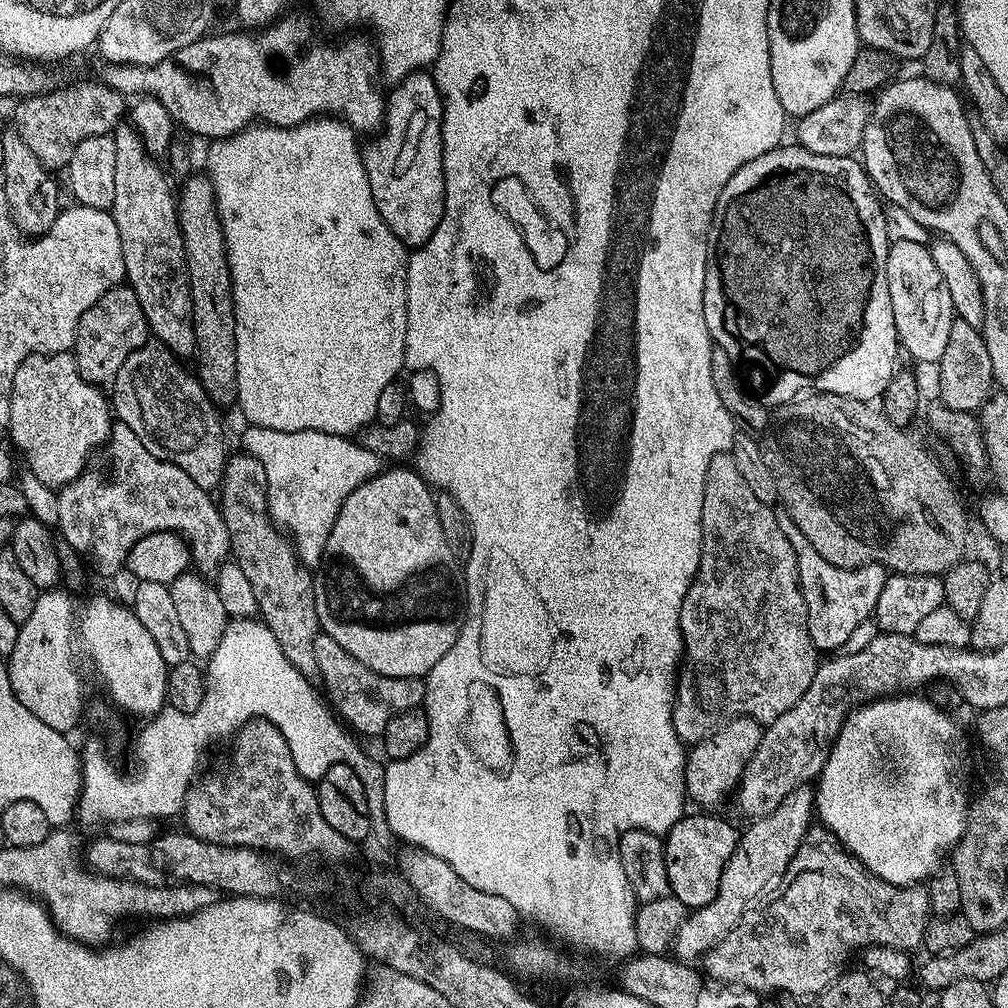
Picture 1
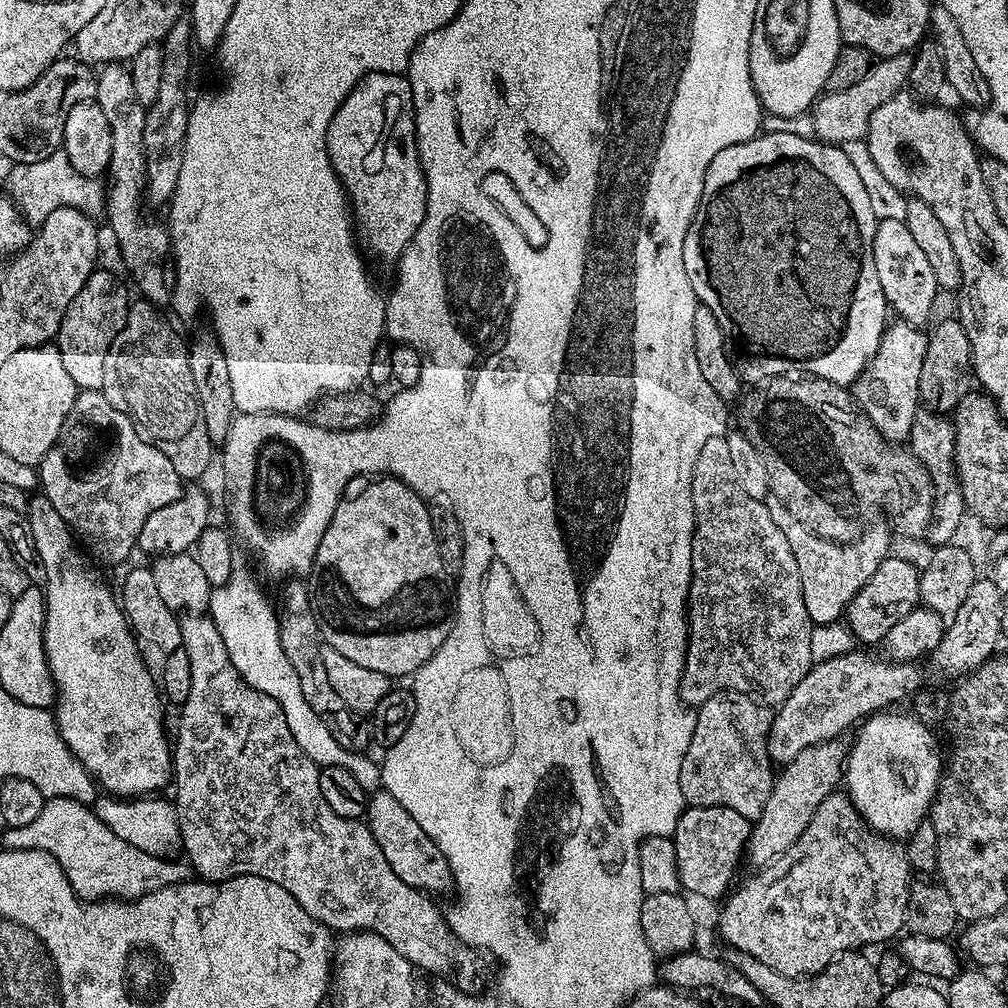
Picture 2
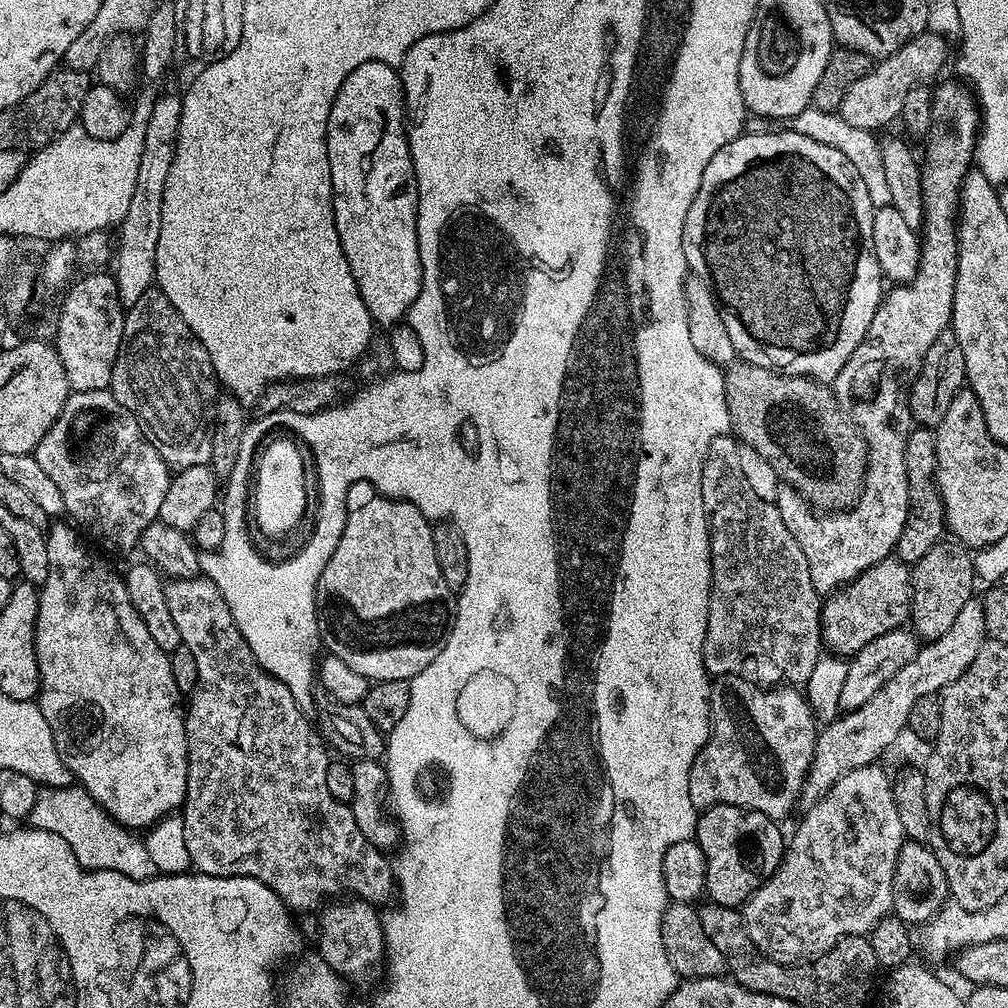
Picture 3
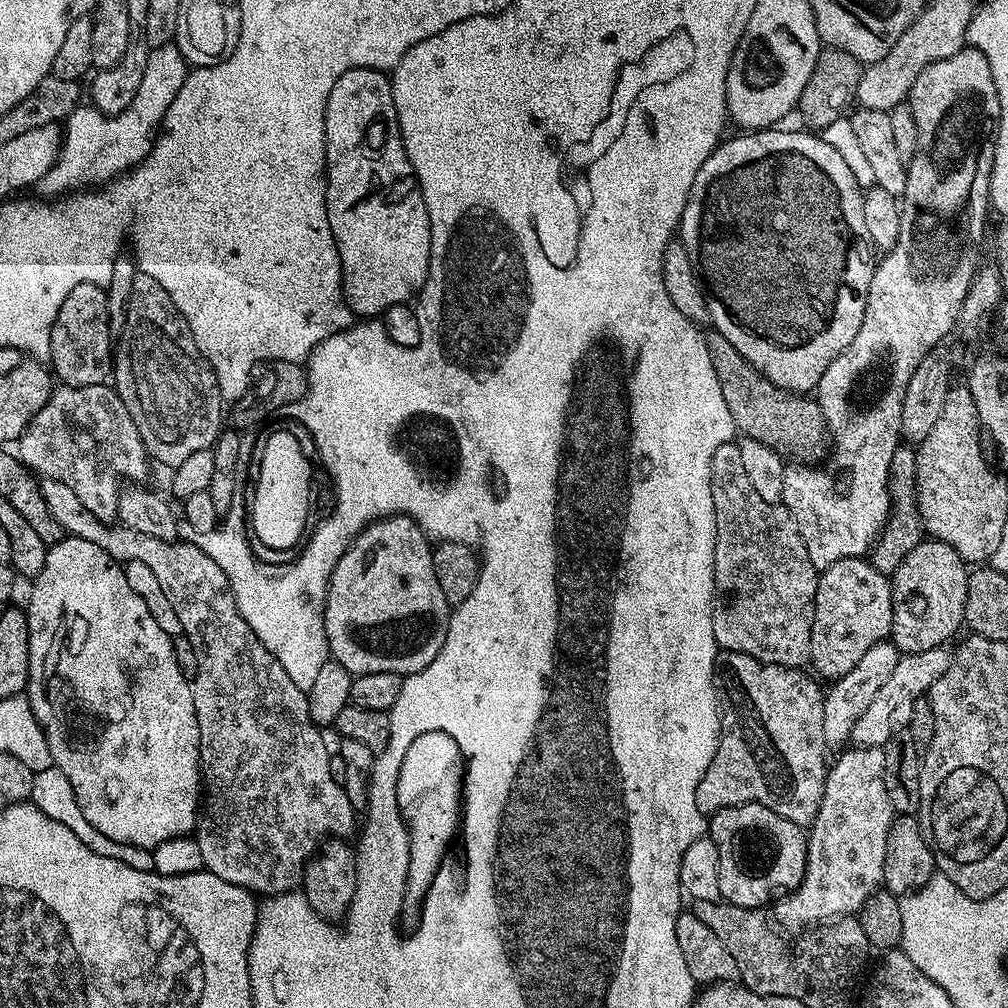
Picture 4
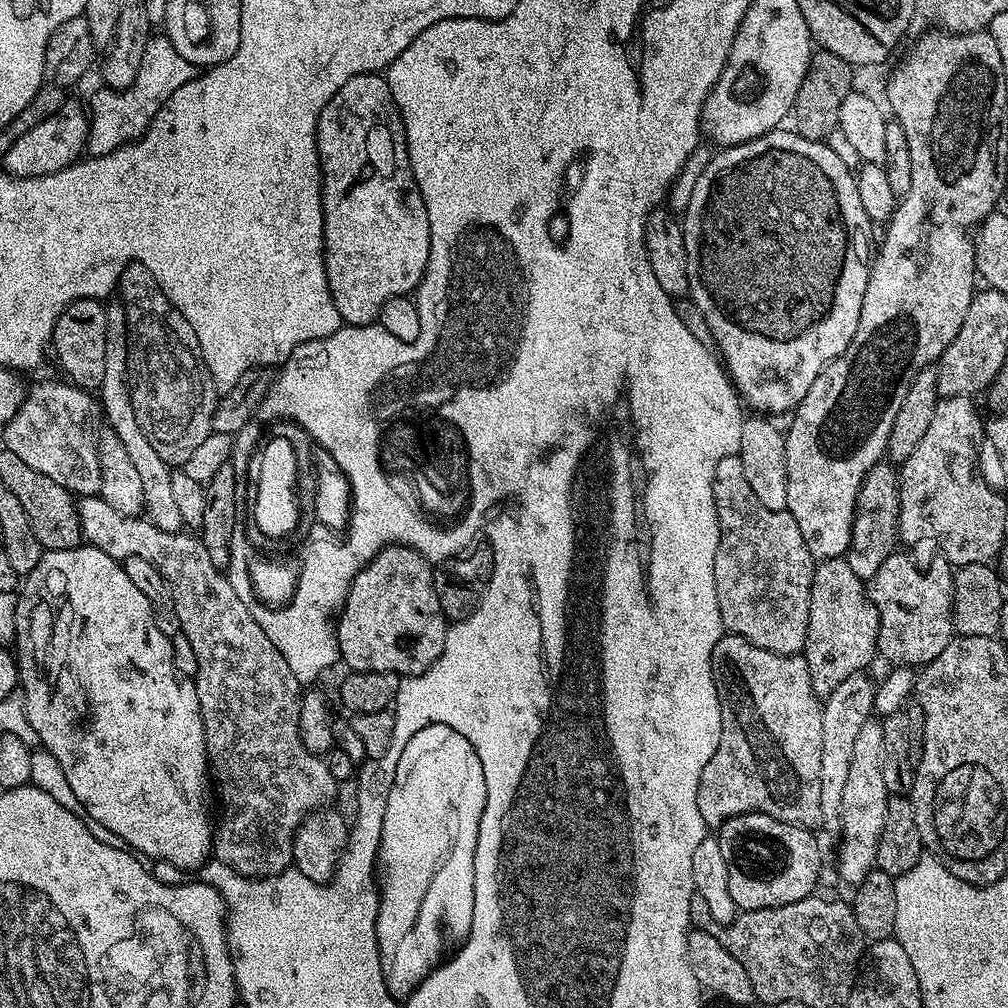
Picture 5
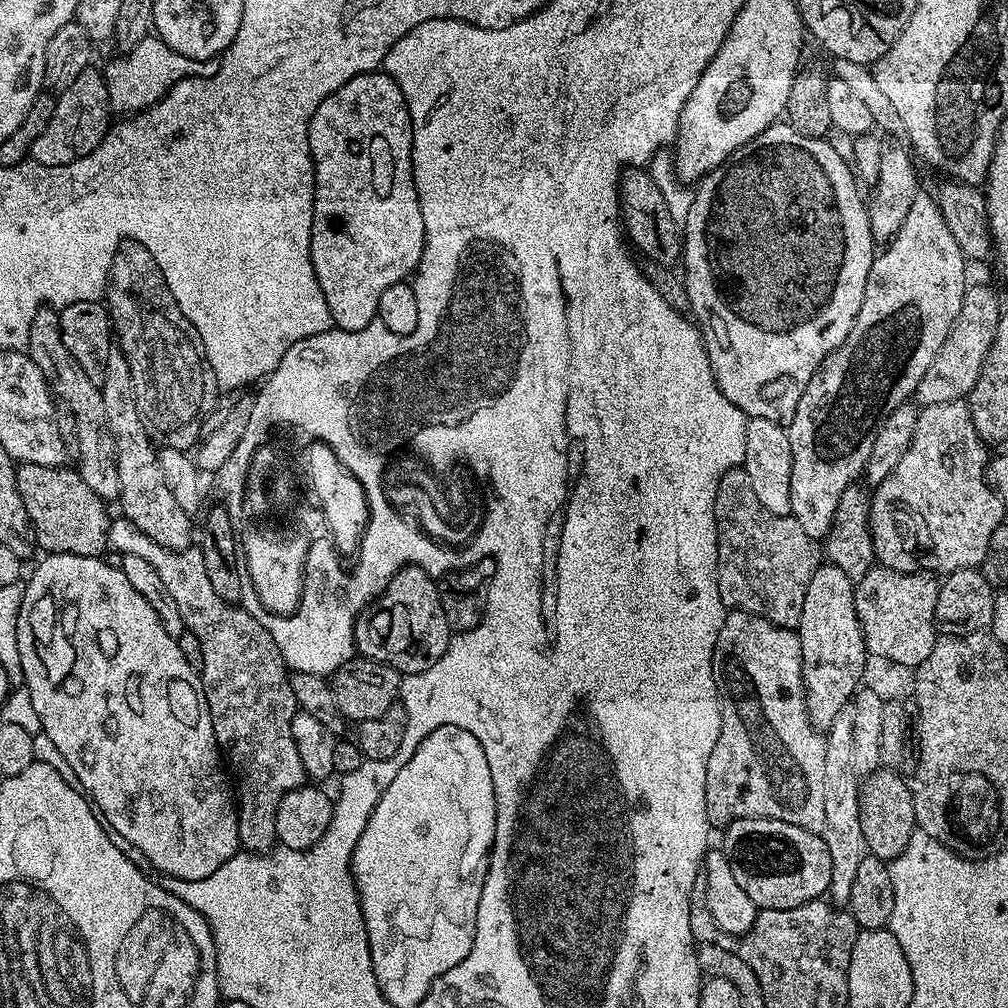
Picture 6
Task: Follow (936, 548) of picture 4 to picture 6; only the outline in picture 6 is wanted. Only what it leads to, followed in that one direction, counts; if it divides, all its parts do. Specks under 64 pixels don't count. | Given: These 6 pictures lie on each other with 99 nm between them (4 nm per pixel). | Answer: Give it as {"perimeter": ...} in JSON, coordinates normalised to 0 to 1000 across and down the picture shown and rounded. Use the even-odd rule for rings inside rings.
{"perimeter":[[[866,562],[854,575],[848,576],[847,605],[851,609],[851,617],[855,621],[857,640],[861,642],[862,650],[881,653],[887,658],[912,663],[919,653],[923,653],[923,645],[927,645],[931,634],[929,621],[929,598],[933,584],[930,572],[918,569],[916,566],[892,567],[886,563]]]}

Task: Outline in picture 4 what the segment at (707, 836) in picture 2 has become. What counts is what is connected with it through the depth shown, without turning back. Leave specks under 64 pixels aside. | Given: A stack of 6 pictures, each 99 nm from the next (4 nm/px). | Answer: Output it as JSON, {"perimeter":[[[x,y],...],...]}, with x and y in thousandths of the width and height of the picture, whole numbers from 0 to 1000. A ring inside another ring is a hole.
{"perimeter":[[[729,798],[704,810],[704,828],[712,839],[714,893],[747,903],[757,902],[793,879],[800,863],[802,831],[795,818],[760,804],[755,798]]]}

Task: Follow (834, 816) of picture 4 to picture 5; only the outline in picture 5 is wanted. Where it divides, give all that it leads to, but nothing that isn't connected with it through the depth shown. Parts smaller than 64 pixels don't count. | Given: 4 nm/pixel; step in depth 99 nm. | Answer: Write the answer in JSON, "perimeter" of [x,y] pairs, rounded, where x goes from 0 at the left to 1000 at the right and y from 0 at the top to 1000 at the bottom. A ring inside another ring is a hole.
{"perimeter":[[[866,712],[851,724],[851,732],[847,736],[847,749],[843,752],[843,769],[839,772],[839,780],[835,784],[835,804],[833,805],[833,846],[830,847],[829,861],[833,869],[842,879],[848,879],[859,871],[859,867],[866,864],[869,856],[869,844],[871,843],[871,831],[877,822],[879,815],[879,804],[881,803],[881,791],[879,775],[875,772],[875,760],[879,753],[879,732],[877,720],[872,713]]]}

